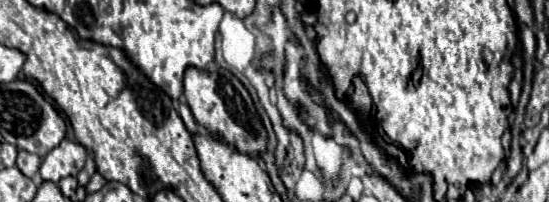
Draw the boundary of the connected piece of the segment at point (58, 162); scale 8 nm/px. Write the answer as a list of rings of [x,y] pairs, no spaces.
[[[65,139],[57,149],[49,151],[47,157],[43,159],[39,169],[41,179],[59,183],[65,177],[77,177],[77,173],[85,165],[85,157],[87,157],[87,151],[77,141]]]

